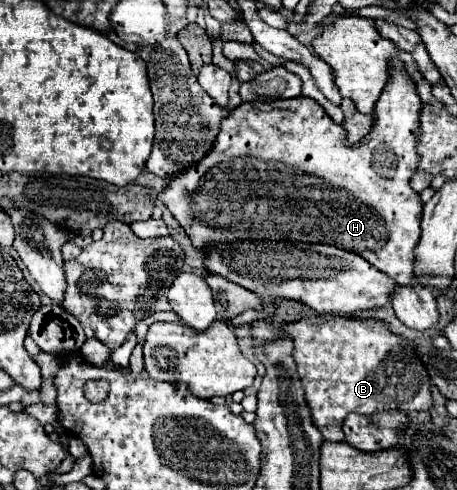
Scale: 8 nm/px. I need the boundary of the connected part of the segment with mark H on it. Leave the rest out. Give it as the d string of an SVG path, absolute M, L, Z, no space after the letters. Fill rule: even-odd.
M393 63L391 79L375 105L373 133L353 148L348 148L344 128L336 124L315 99L243 101L221 119L209 153L193 167L165 179L165 187L157 193L157 199L173 213L199 251L243 239L325 243L357 253L381 273L389 275L397 285L413 287L417 283L415 247L421 237L423 201L419 193L411 189L409 181L421 159L417 153L421 133L419 113L421 99L401 63Z

